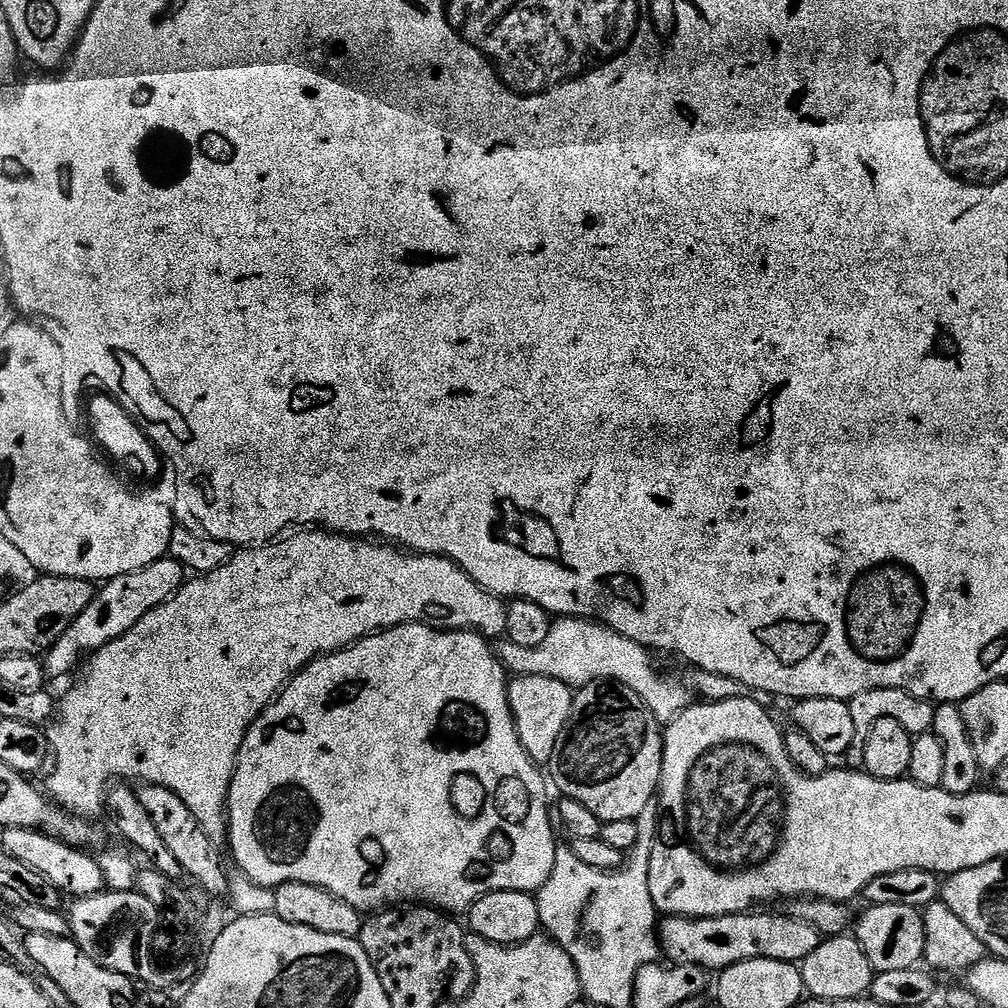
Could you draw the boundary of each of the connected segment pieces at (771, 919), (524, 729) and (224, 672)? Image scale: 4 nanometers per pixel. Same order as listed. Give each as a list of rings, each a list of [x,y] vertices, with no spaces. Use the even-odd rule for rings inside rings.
[[[752,910],[738,916],[719,916],[718,918],[702,918],[687,920],[684,916],[669,916],[661,919],[658,924],[658,939],[665,957],[679,964],[696,964],[707,970],[723,970],[738,962],[747,960],[777,960],[787,964],[803,962],[814,950],[818,950],[822,939],[818,930],[801,920],[795,920],[791,914],[771,916],[768,910]]]
[[[518,676],[509,683],[508,701],[518,730],[518,738],[526,754],[538,766],[548,766],[552,763],[554,746],[558,746],[558,738],[572,713],[573,695],[573,688],[566,682],[558,682],[558,678]]]
[[[300,530],[297,536],[292,536],[289,540],[285,538],[277,539],[275,542],[269,542],[263,546],[244,546],[236,550],[229,561],[226,561],[221,568],[214,569],[212,572],[206,572],[197,575],[196,580],[189,579],[182,588],[177,590],[176,595],[165,601],[164,604],[158,605],[156,609],[150,610],[133,629],[126,634],[122,634],[116,641],[110,642],[105,648],[96,652],[91,657],[92,665],[88,668],[84,680],[80,680],[68,693],[61,699],[58,704],[58,711],[54,719],[47,725],[46,731],[48,741],[52,744],[52,754],[54,757],[54,767],[51,769],[52,777],[48,780],[48,788],[46,792],[55,803],[61,808],[68,809],[69,812],[85,818],[93,818],[106,808],[106,793],[109,791],[113,782],[139,782],[140,784],[161,784],[166,786],[166,790],[174,790],[174,794],[178,794],[178,798],[182,798],[182,802],[186,802],[186,806],[190,806],[190,814],[194,814],[194,818],[198,818],[198,826],[202,826],[202,830],[206,830],[206,834],[212,840],[224,842],[228,839],[228,791],[232,785],[232,775],[236,773],[236,763],[240,757],[240,747],[246,738],[246,734],[250,730],[250,726],[259,716],[267,710],[269,704],[284,691],[287,684],[299,674],[313,660],[319,660],[321,656],[327,656],[333,652],[338,652],[342,648],[350,648],[357,640],[364,639],[365,636],[371,636],[373,632],[379,632],[385,628],[396,628],[399,624],[429,624],[431,628],[439,628],[441,630],[467,630],[470,632],[478,632],[485,638],[493,638],[492,636],[503,637],[508,630],[508,604],[501,597],[495,596],[492,592],[487,592],[482,586],[478,586],[478,582],[474,582],[474,578],[470,578],[470,574],[466,574],[452,560],[447,560],[444,556],[422,556],[415,552],[401,550],[396,546],[389,546],[384,542],[373,542],[368,538],[357,538],[355,536],[342,536],[339,532],[329,532],[327,530]]]

